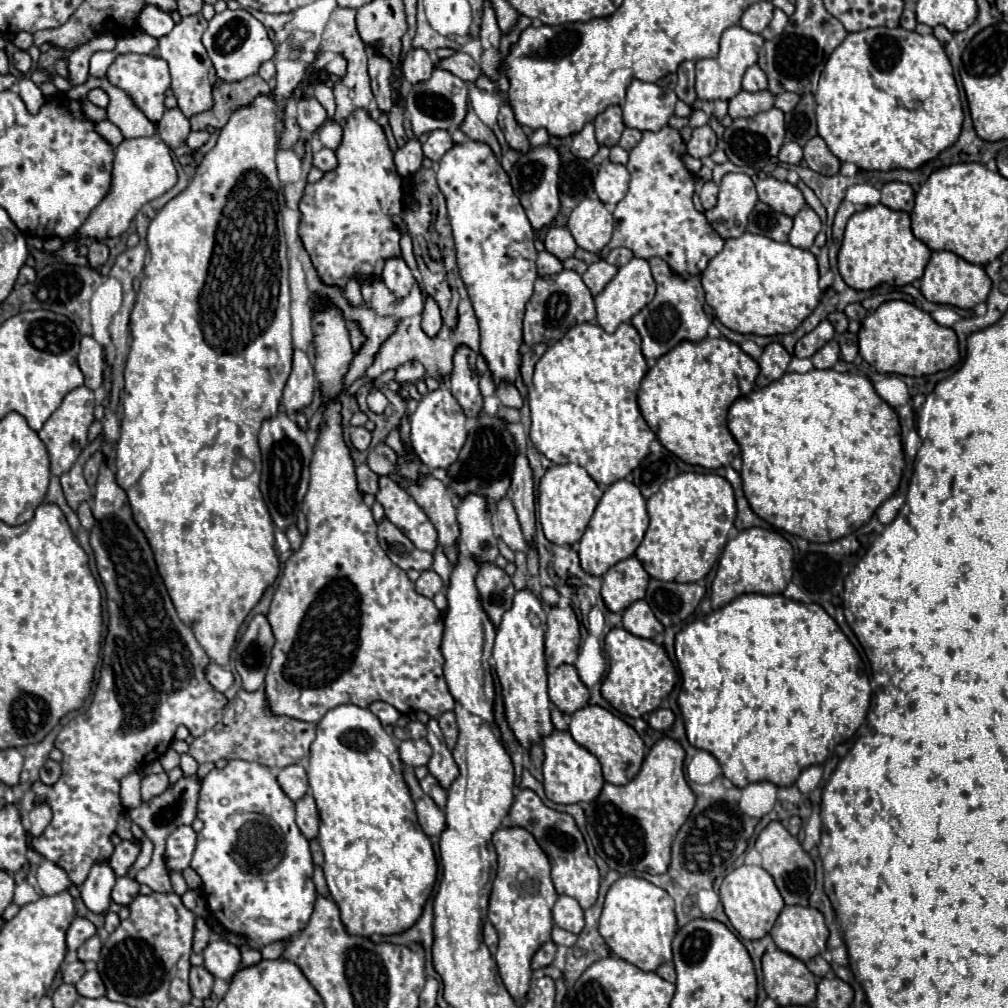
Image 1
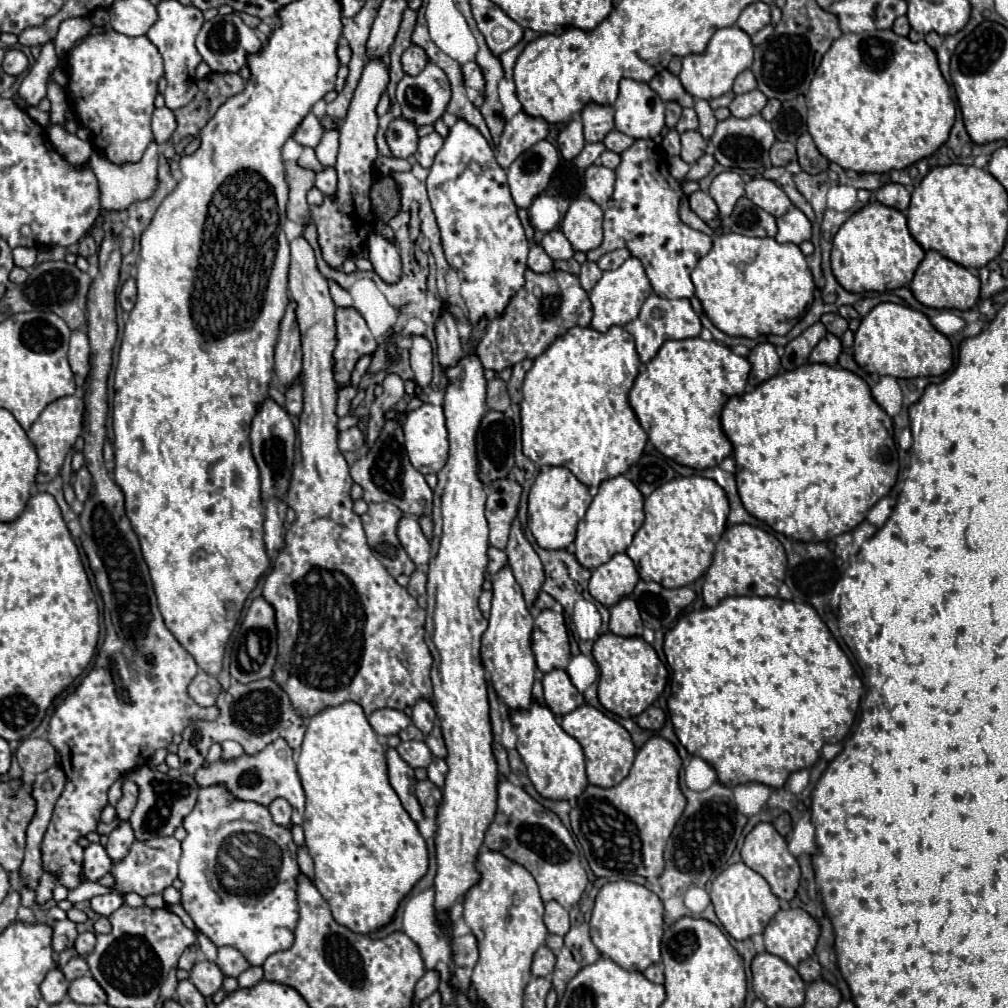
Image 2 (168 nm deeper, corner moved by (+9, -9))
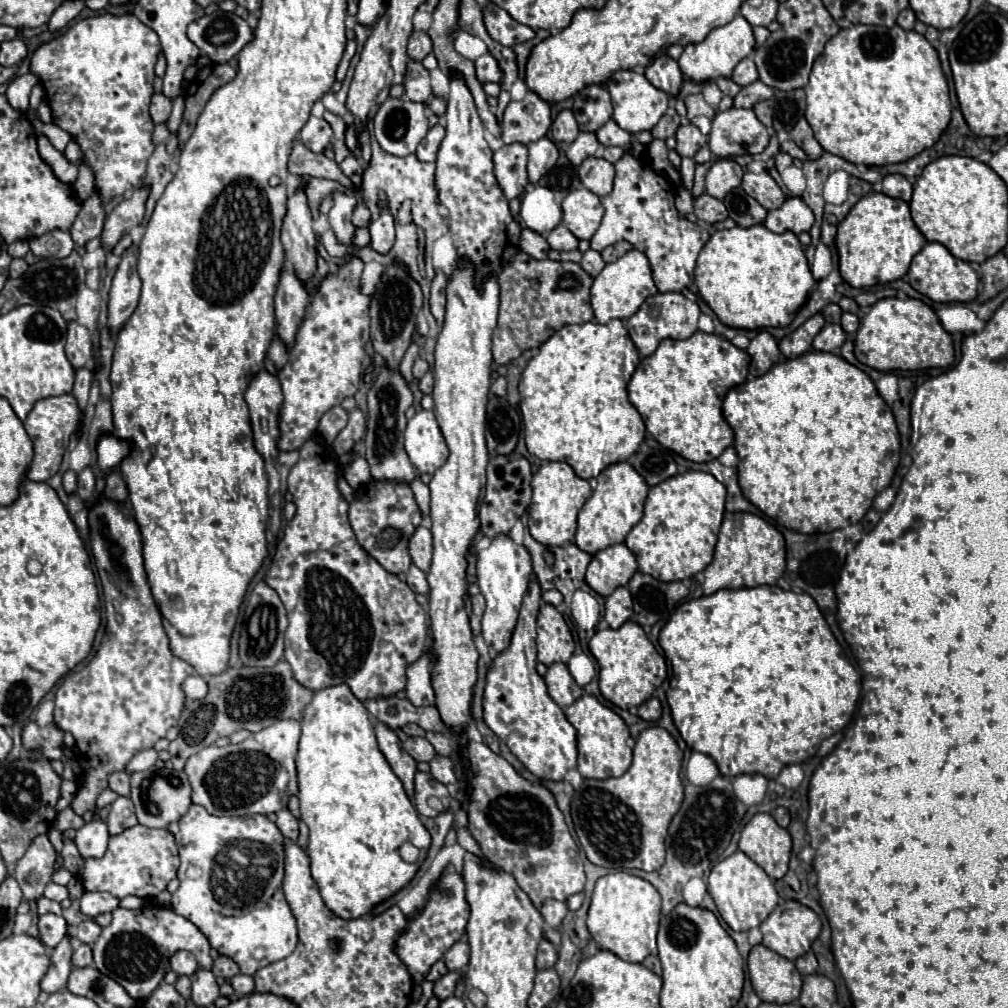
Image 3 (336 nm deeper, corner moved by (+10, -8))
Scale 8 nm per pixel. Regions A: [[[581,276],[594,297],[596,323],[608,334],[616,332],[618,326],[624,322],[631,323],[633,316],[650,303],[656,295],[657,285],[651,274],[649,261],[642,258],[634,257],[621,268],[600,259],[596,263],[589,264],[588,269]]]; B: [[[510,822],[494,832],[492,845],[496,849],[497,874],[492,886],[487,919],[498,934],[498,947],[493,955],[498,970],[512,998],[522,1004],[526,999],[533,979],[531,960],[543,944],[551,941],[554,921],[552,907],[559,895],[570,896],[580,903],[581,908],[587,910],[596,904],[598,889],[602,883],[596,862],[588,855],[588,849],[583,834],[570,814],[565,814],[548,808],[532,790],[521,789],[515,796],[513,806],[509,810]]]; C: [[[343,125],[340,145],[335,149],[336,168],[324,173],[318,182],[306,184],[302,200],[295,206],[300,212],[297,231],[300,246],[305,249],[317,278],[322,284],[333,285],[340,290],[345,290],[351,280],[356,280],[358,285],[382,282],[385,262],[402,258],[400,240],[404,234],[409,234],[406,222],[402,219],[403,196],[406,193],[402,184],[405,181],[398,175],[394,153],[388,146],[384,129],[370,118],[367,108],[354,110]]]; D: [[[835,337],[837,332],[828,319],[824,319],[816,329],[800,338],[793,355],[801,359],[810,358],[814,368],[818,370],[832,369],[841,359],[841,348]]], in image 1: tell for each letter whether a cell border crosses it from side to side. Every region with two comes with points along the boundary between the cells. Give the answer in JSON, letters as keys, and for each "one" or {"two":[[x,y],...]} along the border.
{"A":{"two":[[619,268],[607,283],[595,297]]},"B":{"two":[[508,825],[519,825],[531,833],[549,861],[550,877],[555,892],[558,895]]},"C":"one","D":{"two":[[834,339],[821,347],[810,358]]}}

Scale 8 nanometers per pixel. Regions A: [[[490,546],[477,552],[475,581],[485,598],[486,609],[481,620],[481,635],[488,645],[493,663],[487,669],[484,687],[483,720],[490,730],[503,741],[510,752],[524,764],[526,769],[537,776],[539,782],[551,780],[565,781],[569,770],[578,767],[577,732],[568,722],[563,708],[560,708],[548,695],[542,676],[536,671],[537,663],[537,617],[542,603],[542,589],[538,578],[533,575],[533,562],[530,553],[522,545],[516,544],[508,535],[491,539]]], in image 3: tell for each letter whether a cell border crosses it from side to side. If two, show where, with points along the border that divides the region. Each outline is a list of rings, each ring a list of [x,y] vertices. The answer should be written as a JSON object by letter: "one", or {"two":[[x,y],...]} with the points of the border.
{"A":{"two":[[532,574],[523,593],[517,621],[510,635],[509,645],[494,659]]}}

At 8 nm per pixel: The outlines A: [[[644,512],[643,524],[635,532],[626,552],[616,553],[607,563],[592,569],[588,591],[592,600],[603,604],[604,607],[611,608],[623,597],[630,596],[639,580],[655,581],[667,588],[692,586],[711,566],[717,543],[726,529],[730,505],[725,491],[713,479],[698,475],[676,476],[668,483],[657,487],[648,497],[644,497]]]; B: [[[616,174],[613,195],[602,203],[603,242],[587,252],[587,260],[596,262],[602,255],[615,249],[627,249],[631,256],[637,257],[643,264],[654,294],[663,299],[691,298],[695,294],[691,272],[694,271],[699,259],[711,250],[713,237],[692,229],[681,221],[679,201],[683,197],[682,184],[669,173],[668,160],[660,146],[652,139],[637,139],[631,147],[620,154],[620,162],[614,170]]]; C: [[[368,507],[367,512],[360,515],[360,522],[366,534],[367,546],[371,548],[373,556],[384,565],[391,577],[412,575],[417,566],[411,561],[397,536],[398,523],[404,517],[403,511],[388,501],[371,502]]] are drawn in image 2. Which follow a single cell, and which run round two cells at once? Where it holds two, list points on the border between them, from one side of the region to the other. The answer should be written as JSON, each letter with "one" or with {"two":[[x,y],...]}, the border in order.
{"A":{"two":[[626,551],[634,565],[640,579]]},"B":"one","C":"one"}

